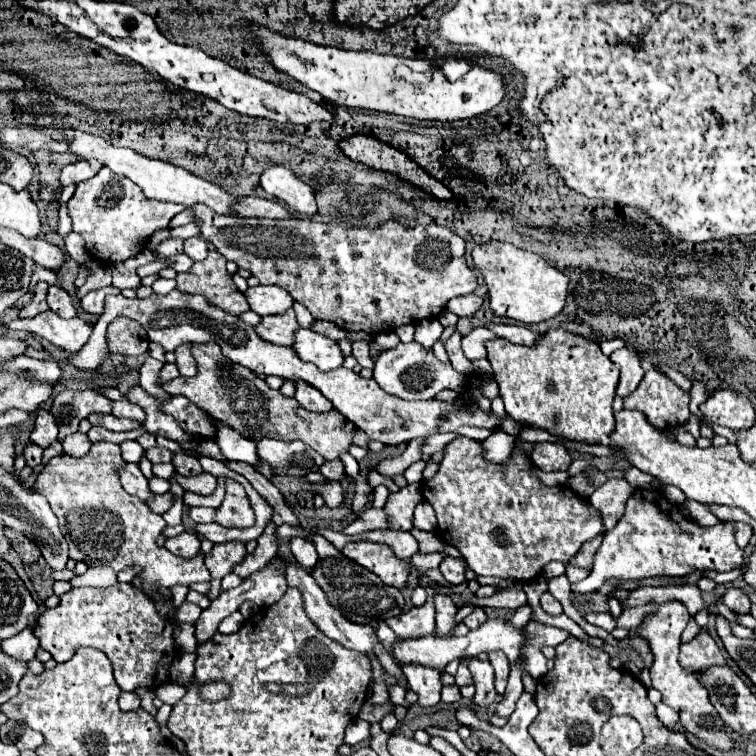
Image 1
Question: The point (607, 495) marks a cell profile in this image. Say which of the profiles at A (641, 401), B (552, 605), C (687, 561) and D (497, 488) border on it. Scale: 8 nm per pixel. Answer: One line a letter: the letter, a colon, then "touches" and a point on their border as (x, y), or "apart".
A: apart
B: apart
C: touches (622, 513)
D: touches (598, 513)

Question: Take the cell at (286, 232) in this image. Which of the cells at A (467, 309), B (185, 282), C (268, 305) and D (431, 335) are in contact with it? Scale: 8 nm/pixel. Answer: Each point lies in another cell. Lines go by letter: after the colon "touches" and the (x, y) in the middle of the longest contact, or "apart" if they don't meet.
A: touches (457, 296)
B: touches (219, 253)
C: touches (280, 287)
D: touches (425, 317)

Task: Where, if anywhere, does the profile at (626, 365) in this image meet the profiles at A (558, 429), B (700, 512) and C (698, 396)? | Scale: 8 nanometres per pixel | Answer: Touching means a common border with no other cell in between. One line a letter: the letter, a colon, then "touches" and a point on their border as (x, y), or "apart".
A: touches (618, 375)
B: apart
C: apart

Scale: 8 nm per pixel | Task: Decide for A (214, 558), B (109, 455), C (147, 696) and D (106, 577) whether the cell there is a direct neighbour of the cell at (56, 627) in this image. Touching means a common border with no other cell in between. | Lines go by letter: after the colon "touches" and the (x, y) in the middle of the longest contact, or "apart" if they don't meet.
A: apart
B: touches (145, 592)
C: touches (144, 686)
D: touches (93, 586)

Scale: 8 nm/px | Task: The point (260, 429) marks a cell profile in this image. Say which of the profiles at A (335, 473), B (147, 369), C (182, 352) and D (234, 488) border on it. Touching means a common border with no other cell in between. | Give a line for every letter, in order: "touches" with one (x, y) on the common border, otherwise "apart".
A: touches (332, 459)
B: touches (166, 391)
C: touches (195, 363)
D: apart

